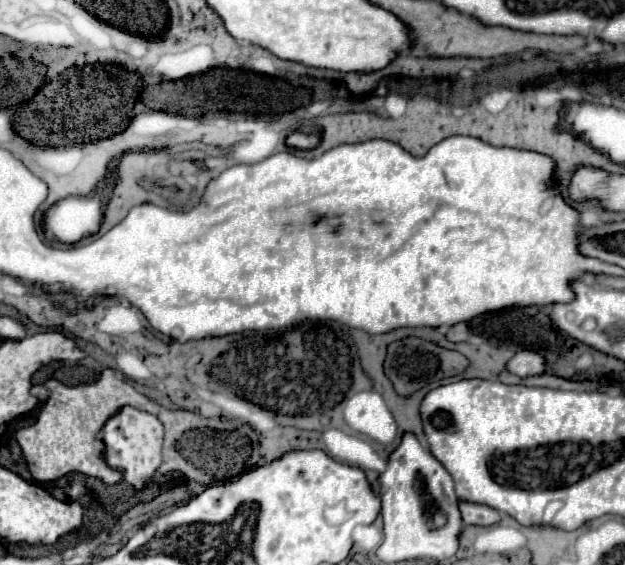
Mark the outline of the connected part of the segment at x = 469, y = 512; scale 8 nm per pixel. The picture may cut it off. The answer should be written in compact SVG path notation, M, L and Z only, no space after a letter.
M459 502L459 510L463 514L465 524L477 524L477 526L493 526L501 520L501 514L489 506L473 504L473 502Z

